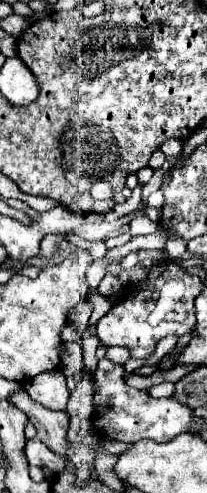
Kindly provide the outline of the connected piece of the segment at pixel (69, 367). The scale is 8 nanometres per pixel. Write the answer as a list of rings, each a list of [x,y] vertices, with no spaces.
[[[62,343],[60,347],[60,359],[62,359],[62,373],[66,377],[78,375],[84,367],[83,348],[80,343]]]

